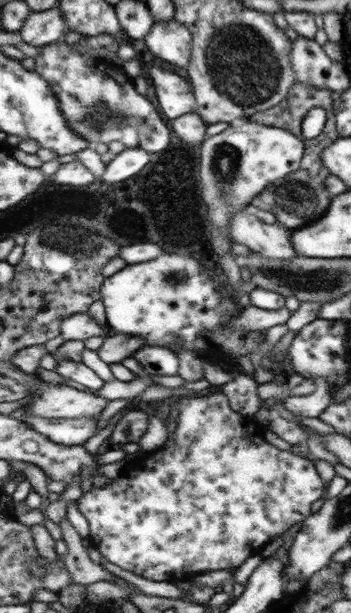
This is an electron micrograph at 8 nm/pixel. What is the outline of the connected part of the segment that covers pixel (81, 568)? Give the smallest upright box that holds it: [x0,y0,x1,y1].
[62,518,117,587]

